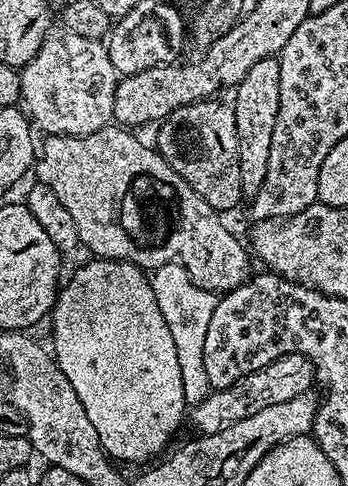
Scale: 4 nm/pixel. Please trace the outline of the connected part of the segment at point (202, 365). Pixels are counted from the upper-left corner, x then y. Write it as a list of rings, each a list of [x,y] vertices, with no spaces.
[[[163,265],[151,270],[150,280],[154,287],[154,299],[158,299],[158,308],[162,311],[162,319],[166,319],[166,327],[170,327],[174,347],[178,350],[178,367],[182,367],[185,402],[189,406],[197,405],[210,392],[206,362],[202,354],[206,348],[206,331],[210,327],[210,319],[218,300],[217,294],[199,289],[181,265]]]

